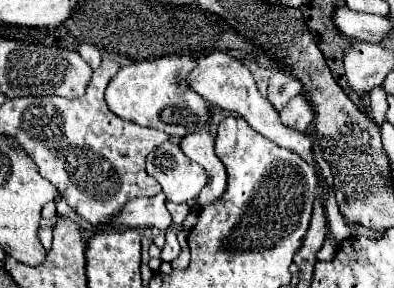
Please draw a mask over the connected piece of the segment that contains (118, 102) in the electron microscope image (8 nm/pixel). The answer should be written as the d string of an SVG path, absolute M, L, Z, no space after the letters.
M171 55L155 61L125 65L111 79L105 91L105 101L115 115L127 121L159 129L171 137L185 137L195 129L203 129L203 125L207 125L211 119L207 101L203 101L203 97L199 97L199 93L187 85L191 69L195 69L195 59L189 55Z

